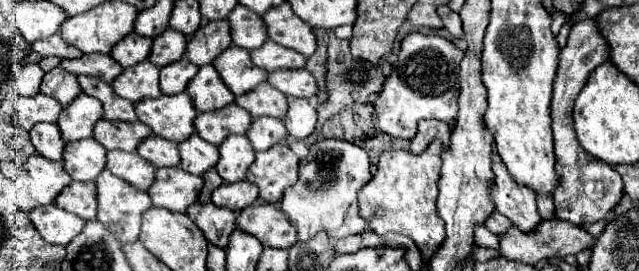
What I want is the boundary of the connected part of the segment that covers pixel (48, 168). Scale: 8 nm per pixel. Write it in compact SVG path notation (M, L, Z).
M41 154L29 156L23 164L23 178L19 180L17 206L29 214L35 206L51 204L59 192L71 182L71 176L65 172L63 162L51 162Z

